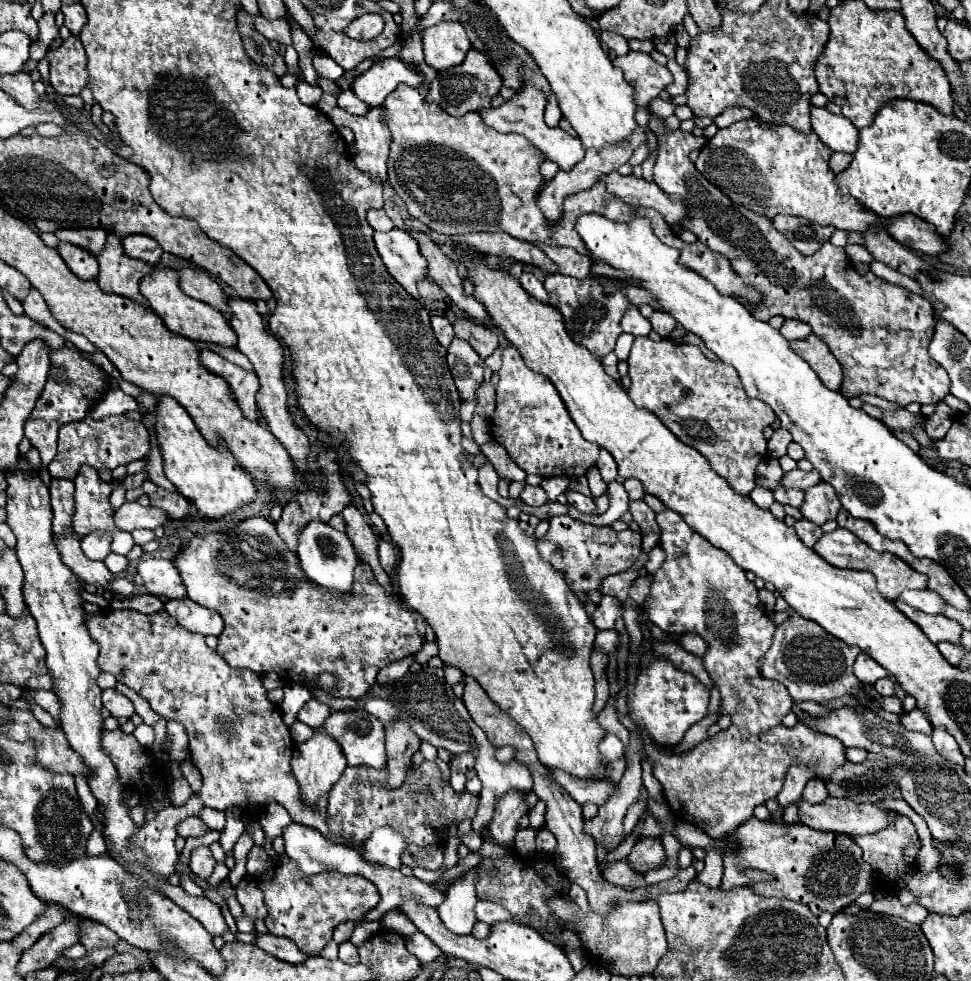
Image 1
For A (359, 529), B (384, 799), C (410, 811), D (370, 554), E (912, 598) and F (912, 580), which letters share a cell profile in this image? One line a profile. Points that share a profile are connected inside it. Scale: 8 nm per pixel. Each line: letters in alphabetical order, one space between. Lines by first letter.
A D
B C
E
F

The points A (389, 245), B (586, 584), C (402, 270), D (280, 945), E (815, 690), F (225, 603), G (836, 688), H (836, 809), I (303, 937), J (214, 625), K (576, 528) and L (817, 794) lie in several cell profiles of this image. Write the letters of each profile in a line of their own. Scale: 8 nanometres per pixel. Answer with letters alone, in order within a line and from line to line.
A C
B K
D
E G
F
H
I
J
L

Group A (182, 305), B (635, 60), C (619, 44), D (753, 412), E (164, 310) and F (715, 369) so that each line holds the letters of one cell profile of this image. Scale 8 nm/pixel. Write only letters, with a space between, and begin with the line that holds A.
A E
B
C
D F

